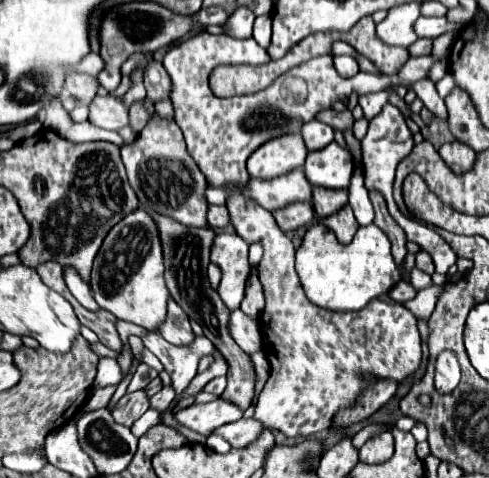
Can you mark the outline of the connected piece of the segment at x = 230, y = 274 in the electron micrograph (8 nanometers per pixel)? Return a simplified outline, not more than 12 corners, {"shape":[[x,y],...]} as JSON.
{"shape":[[217,234],[211,262],[221,266],[219,296],[239,308],[251,274],[247,246]]}

